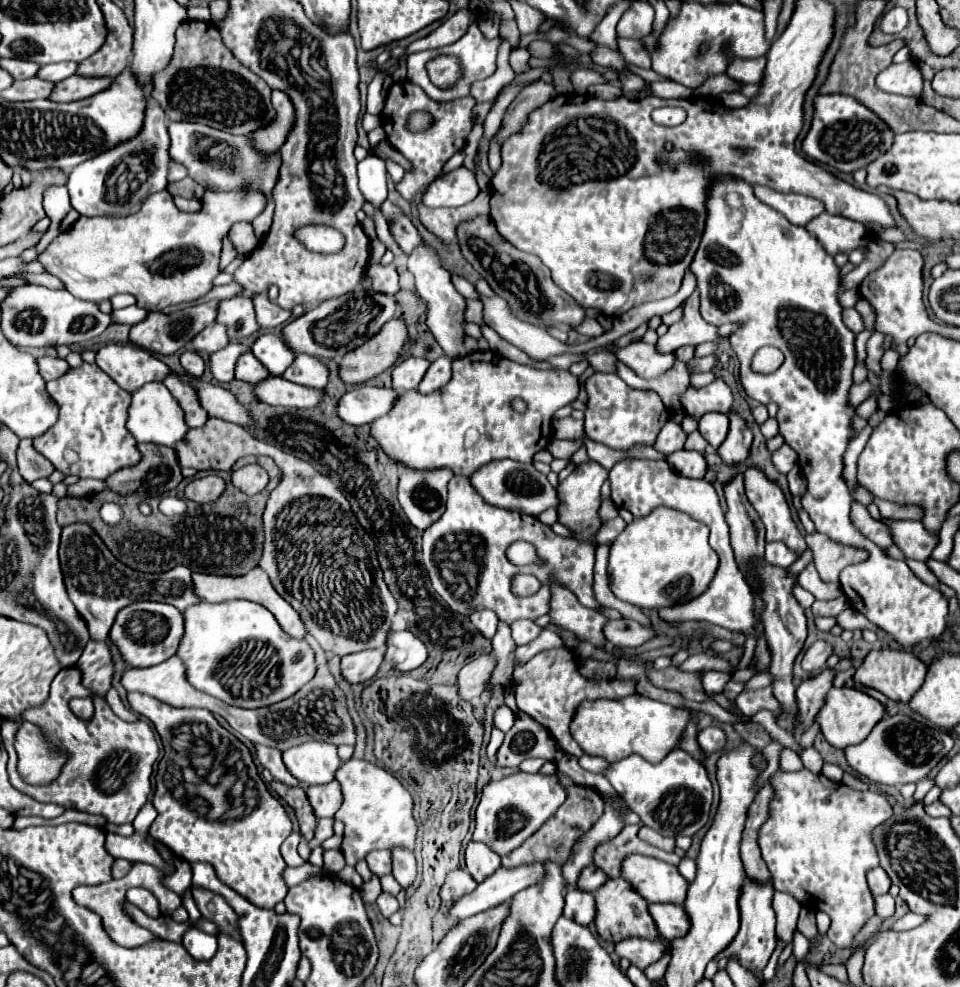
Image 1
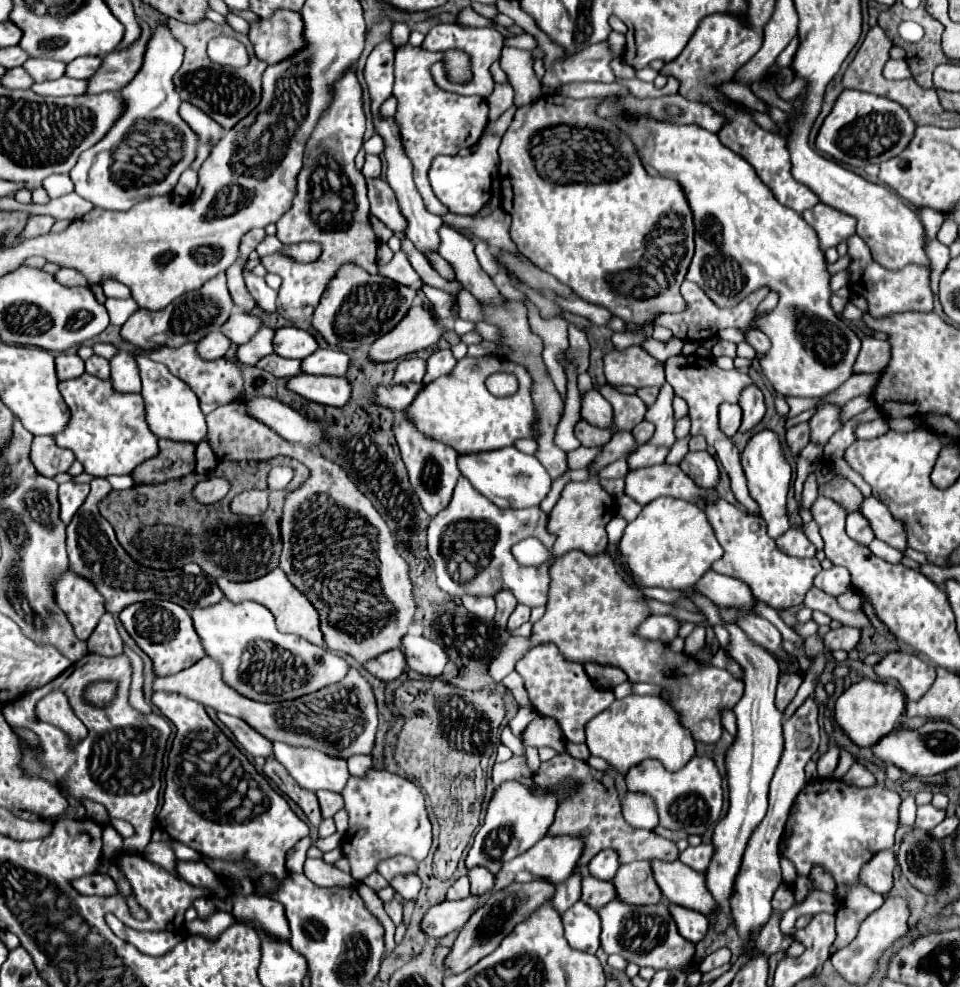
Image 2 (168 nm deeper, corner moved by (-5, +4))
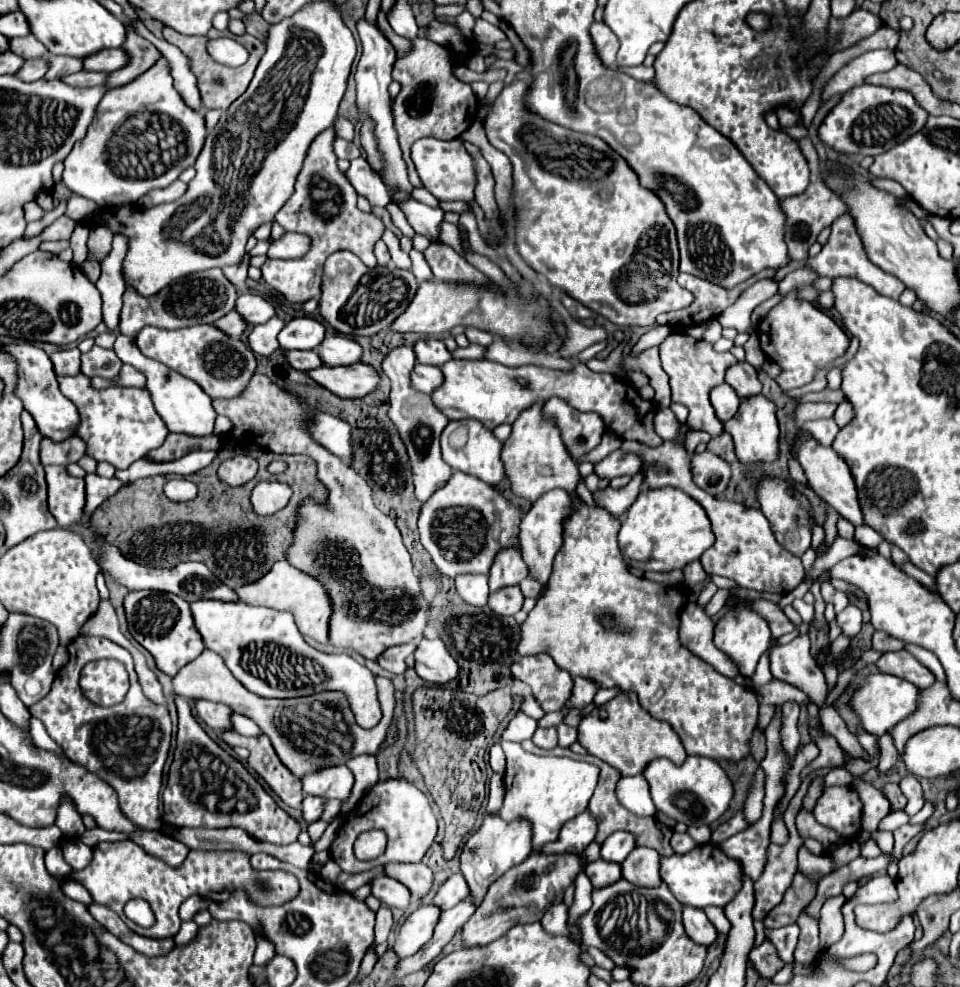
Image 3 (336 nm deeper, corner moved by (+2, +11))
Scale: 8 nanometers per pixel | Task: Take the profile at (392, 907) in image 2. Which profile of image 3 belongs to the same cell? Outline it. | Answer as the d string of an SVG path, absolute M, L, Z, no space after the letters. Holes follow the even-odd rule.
M382 905L378 909L378 913L376 913L376 929L374 929L376 935L374 935L374 943L372 945L380 945L380 943L384 943L388 939L392 923L394 923L392 921L392 911L386 905Z

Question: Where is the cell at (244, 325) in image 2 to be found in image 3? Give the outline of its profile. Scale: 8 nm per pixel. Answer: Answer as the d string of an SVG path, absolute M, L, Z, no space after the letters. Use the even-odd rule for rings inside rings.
M246 293L246 295L240 295L238 301L236 301L236 311L250 323L250 325L258 325L258 323L266 323L268 319L272 319L276 315L274 311L274 305L256 295L256 293Z

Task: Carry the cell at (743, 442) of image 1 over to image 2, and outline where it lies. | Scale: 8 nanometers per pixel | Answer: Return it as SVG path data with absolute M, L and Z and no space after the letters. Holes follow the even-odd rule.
M753 384L747 386L743 392L741 392L741 398L739 398L739 406L743 410L743 420L741 420L741 428L739 432L749 432L751 428L755 428L763 414L765 414L765 402L763 402L763 394L759 388L755 388Z

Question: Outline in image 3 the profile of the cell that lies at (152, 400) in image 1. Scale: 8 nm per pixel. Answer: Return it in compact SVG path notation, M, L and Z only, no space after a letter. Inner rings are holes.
M118 335L116 343L114 343L114 351L116 351L116 355L120 357L122 363L130 363L130 365L134 365L136 369L140 369L146 375L146 379L148 379L146 389L152 393L156 411L166 421L166 427L172 433L186 433L186 435L196 435L196 437L212 435L214 421L216 421L218 415L216 415L216 411L212 407L212 397L206 395L206 393L202 393L202 387L198 387L194 381L182 377L180 373L168 369L162 363L158 363L154 359L146 359L138 351L134 339L130 339L126 335Z

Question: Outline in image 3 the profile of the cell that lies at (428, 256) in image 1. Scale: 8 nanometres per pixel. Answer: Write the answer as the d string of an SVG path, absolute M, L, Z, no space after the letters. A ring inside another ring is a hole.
M360 19L356 23L358 37L362 41L362 57L356 67L356 87L358 87L358 109L366 111L370 119L376 123L376 137L380 143L380 151L384 153L384 177L390 187L402 189L406 193L412 191L412 185L408 181L406 173L406 163L402 159L402 151L398 145L398 133L394 129L394 119L392 119L392 109L390 109L390 95L388 95L388 85L392 83L392 65L396 61L396 51L390 45L390 41L378 31L376 25L368 23L366 19Z

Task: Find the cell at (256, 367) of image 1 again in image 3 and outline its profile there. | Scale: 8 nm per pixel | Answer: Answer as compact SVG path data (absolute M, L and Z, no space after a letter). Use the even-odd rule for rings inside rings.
M288 351L286 359L294 369L300 369L300 371L310 371L322 365L322 359L314 351Z

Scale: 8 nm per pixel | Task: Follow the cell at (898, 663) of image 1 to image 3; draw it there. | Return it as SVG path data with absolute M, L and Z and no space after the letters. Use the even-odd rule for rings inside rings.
M896 651L896 653L884 653L878 663L876 663L878 671L882 673L890 673L902 679L910 679L910 683L914 683L920 689L930 687L936 679L934 673L930 669L926 669L912 653L908 651Z

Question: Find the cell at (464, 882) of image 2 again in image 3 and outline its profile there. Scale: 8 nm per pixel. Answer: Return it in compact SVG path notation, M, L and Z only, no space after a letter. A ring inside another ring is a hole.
M456 873L456 875L452 875L452 877L438 889L438 893L436 893L436 897L434 897L434 905L438 905L440 911L446 911L446 909L458 905L462 899L466 899L468 893L470 893L470 889L468 889L464 877L462 877L460 873Z

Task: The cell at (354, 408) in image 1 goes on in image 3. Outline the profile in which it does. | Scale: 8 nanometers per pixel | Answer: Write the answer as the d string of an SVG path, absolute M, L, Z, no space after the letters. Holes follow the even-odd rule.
M416 363L416 369L412 371L412 385L422 393L432 393L436 387L440 387L444 381L444 375L434 365L422 365Z

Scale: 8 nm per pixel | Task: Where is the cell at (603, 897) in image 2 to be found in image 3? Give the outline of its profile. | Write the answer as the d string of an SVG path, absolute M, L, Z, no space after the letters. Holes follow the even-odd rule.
M596 859L586 867L586 873L594 887L606 887L618 879L622 879L622 869L618 863L608 863L604 859Z

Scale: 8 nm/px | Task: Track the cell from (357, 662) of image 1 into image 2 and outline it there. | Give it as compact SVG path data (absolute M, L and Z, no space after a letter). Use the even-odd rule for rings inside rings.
M399 648L389 650L385 654L379 654L377 658L371 658L369 662L363 662L363 668L375 678L389 682L389 680L395 680L405 670L405 656Z

